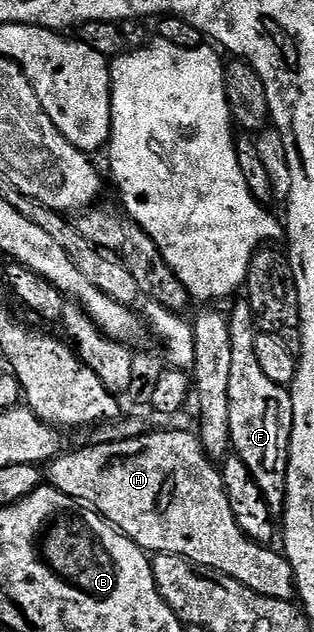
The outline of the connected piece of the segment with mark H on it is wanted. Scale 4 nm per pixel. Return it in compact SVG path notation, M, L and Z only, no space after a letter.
M150 431L136 439L122 439L116 443L92 442L91 447L79 447L68 455L60 453L46 464L46 482L102 515L111 526L148 553L180 555L200 569L233 577L233 581L253 589L253 593L292 602L297 595L295 574L286 555L253 542L237 525L233 509L229 509L229 497L225 493L220 468L203 452L198 438L187 431Z

